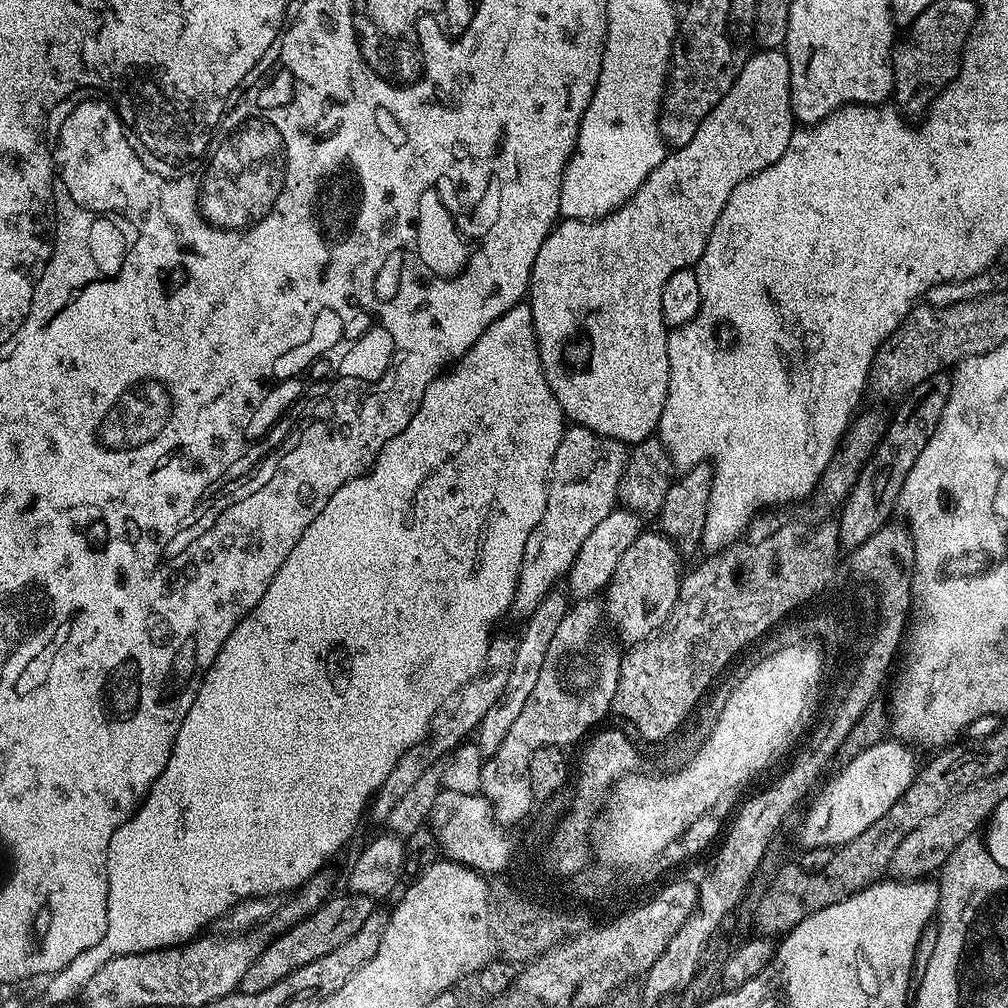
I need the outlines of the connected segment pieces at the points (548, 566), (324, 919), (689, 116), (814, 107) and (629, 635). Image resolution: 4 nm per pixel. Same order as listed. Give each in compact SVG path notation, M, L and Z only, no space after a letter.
M565 427L562 442L558 442L558 450L552 459L546 514L542 514L542 522L538 522L538 526L530 530L530 538L526 538L526 550L522 550L522 570L518 574L518 586L511 607L511 611L517 612L520 618L532 616L534 610L538 610L542 598L546 598L546 594L550 594L559 585L556 583L559 580L561 583L562 577L568 573L578 549L593 532L594 526L598 526L598 522L602 522L602 518L606 518L606 514L617 507L625 459L626 448L619 440L611 440L589 428Z
M345 891L343 895L333 895L316 912L310 913L304 920L298 921L291 929L272 940L242 976L239 991L258 994L267 990L269 986L274 986L274 982L286 978L286 974L322 958L322 954L330 954L334 946L342 946L346 938L358 934L358 929L364 925L366 918L370 918L374 907L373 897L350 891Z
M688 16L688 20L679 17L668 82L660 102L660 136L665 145L672 148L686 146L686 142L694 138L698 126L702 126L706 114L722 102L738 71L737 65L732 65L732 45L734 40L729 35L726 17Z
M790 64L792 115L801 125L811 126L848 104L879 104L893 95L892 64Z
M644 530L641 531L638 538L634 538L630 550L626 550L626 554L622 554L622 562L618 562L618 570L614 570L602 596L607 623L609 625L612 623L616 627L615 635L619 639L626 642L646 640L662 626L662 622L666 622L666 618L678 598L682 579L682 568L679 568L680 560L682 560L682 556L676 551L676 545L659 530L653 530L653 532Z

